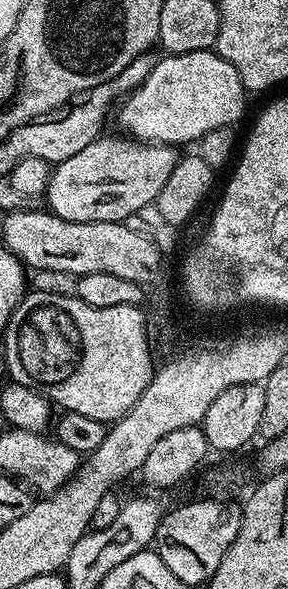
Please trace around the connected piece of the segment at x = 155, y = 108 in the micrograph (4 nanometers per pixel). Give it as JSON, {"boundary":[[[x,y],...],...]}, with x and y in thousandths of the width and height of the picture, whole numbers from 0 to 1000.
{"boundary":[[[743,85],[628,90],[625,93],[569,92],[563,98],[556,107],[549,102],[528,112],[524,122],[510,126],[490,146],[472,148],[451,161],[438,163],[410,183],[410,187],[417,185],[413,209],[441,221],[431,224],[451,234],[514,246],[674,244],[698,233],[712,233],[712,226],[726,226],[740,219],[826,211],[826,202],[844,195],[851,149],[823,117],[809,117],[809,110],[795,110],[795,104],[750,93]]]}

